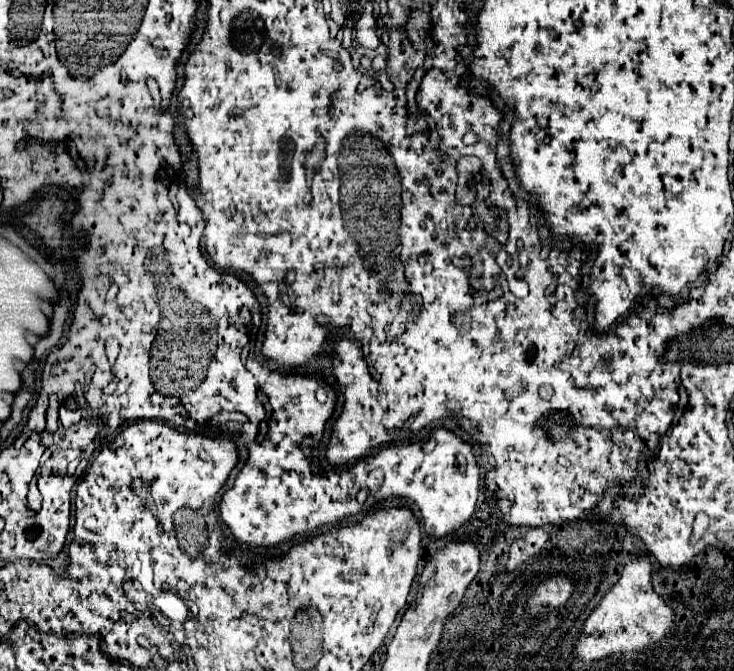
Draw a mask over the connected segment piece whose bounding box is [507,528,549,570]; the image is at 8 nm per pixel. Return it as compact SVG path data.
M531 528L523 538L515 540L509 548L509 560L507 560L507 570L517 568L519 564L527 562L531 556L542 552L545 543L549 540L549 535L543 528Z

